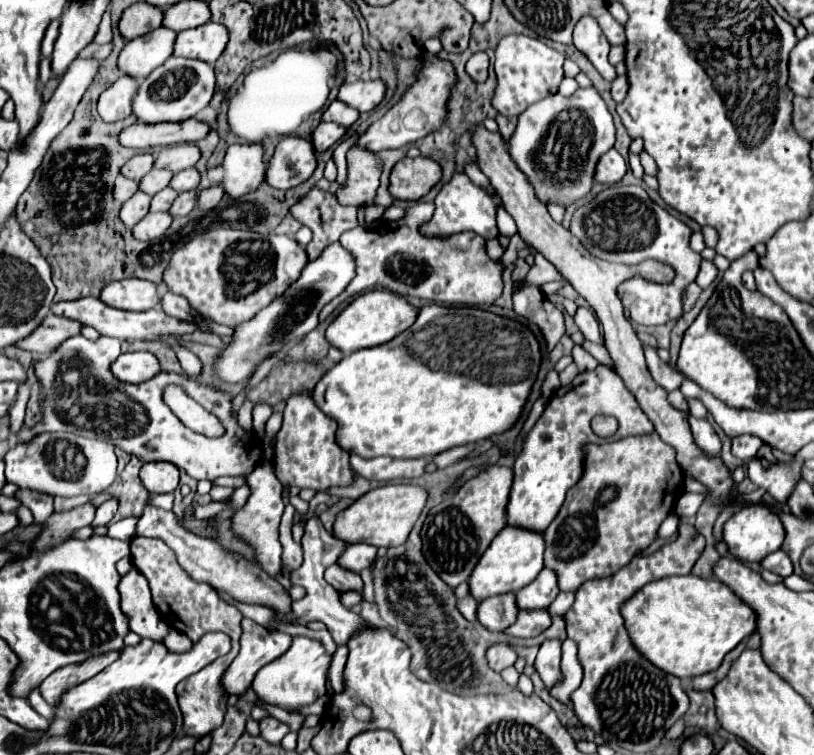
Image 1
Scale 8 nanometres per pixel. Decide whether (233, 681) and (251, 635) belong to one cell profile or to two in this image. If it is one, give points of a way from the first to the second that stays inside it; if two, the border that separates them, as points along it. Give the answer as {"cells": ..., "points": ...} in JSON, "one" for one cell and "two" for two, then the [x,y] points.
{"cells":"one","points":[[244,658]]}

